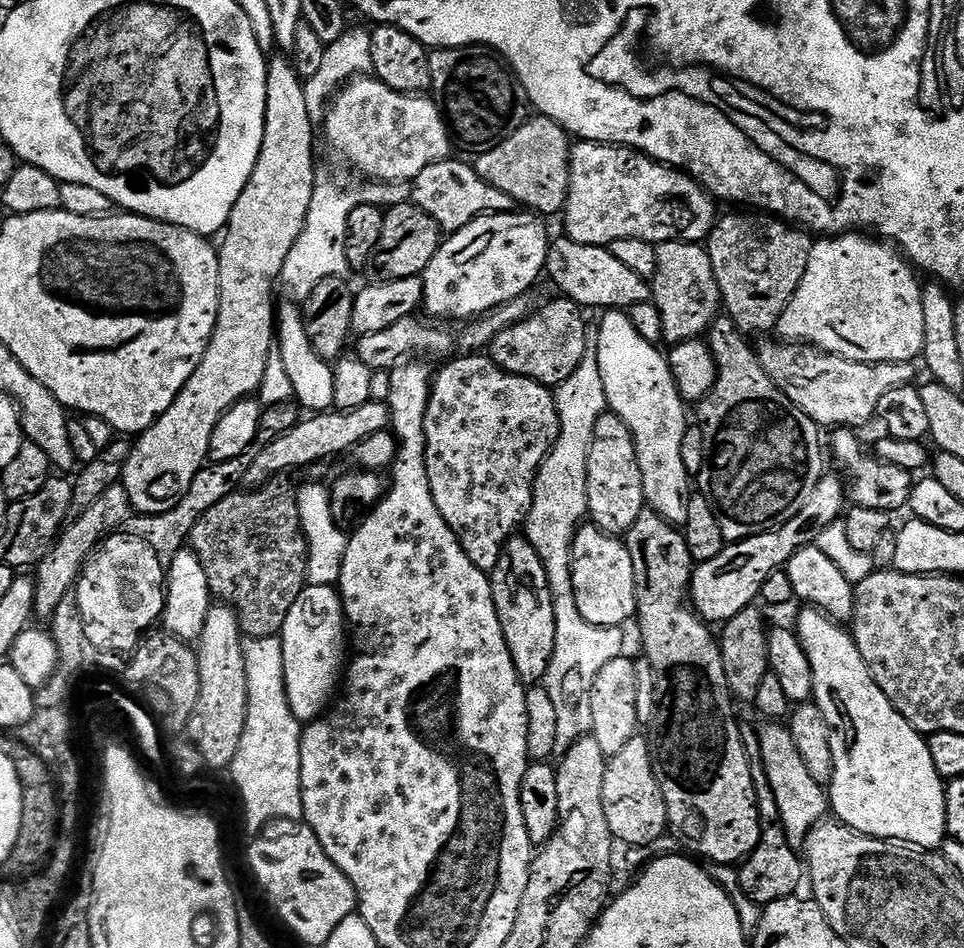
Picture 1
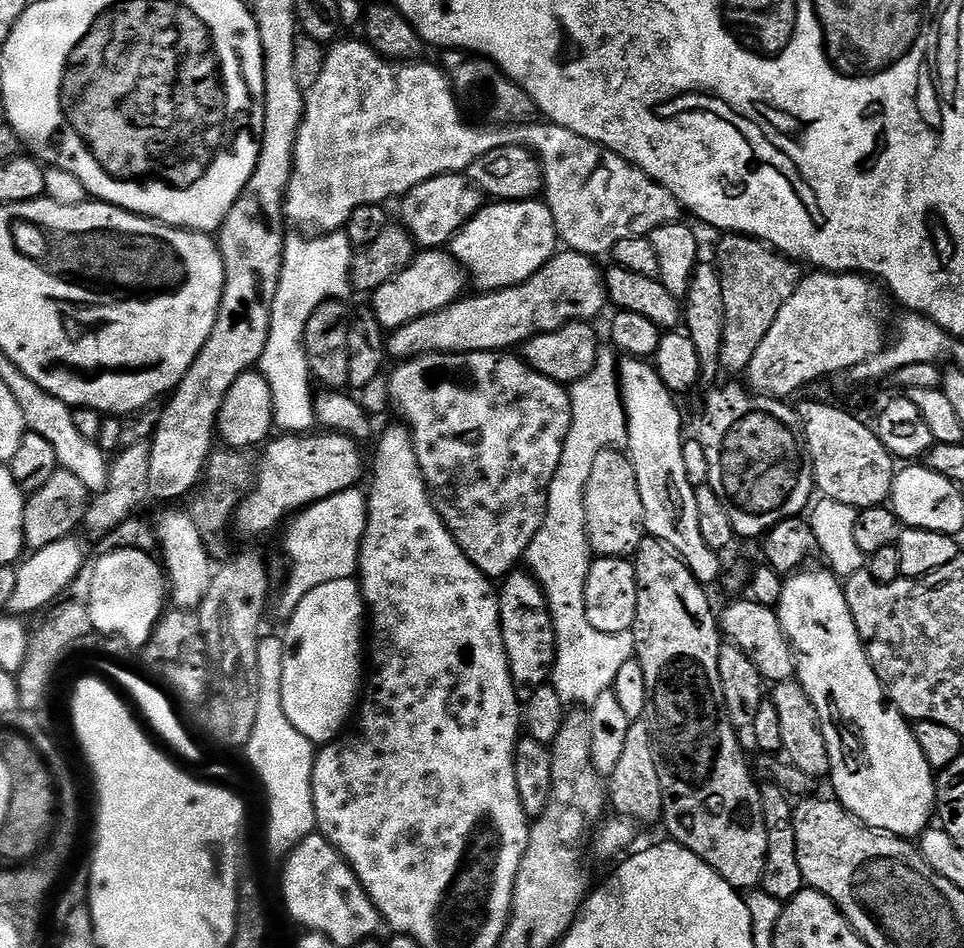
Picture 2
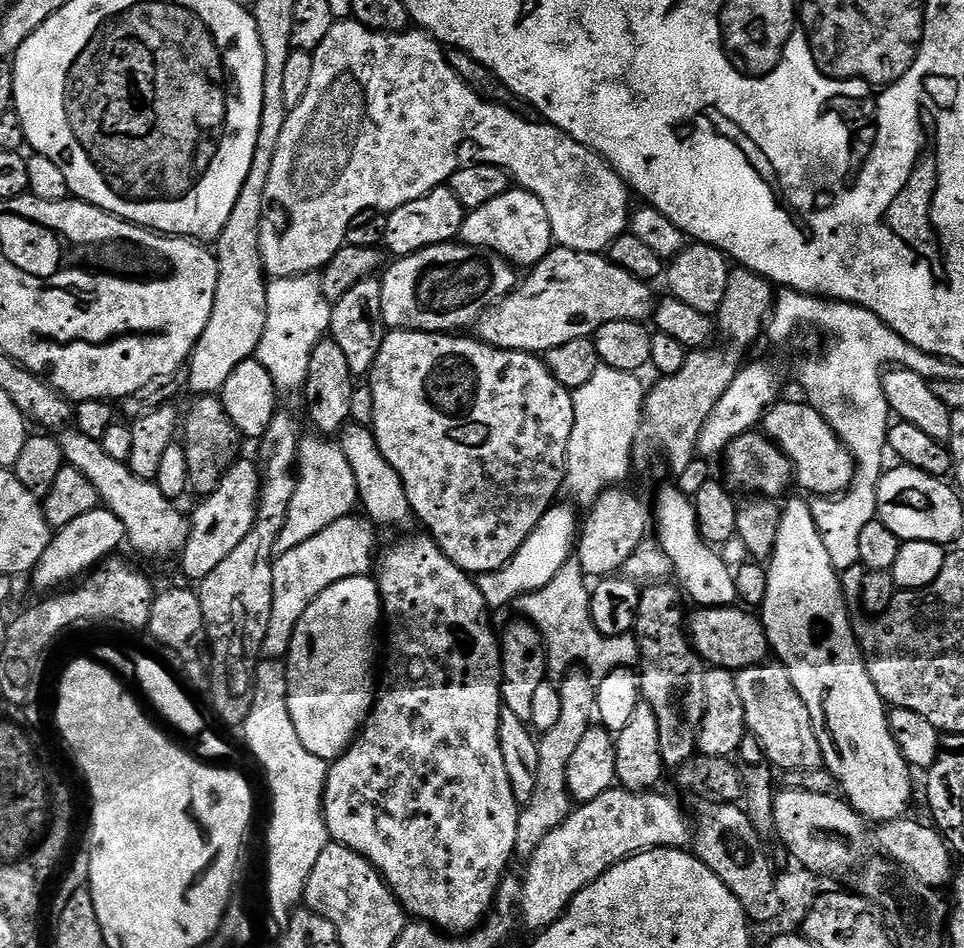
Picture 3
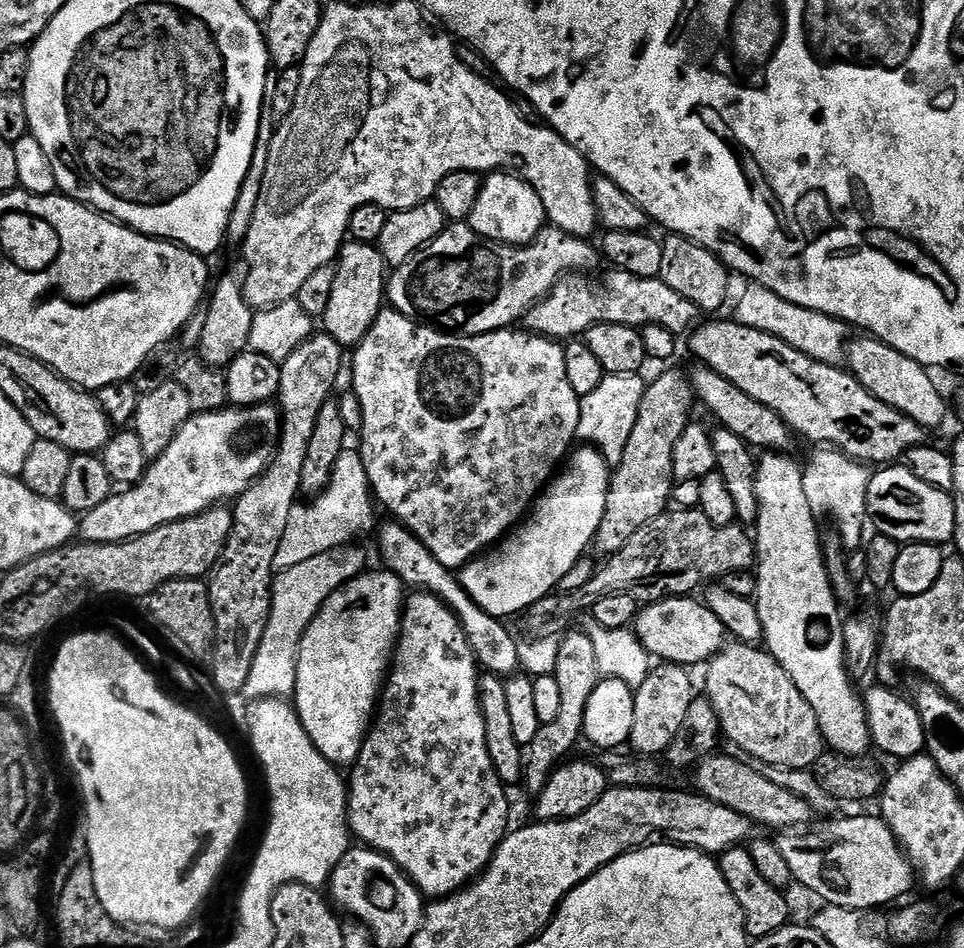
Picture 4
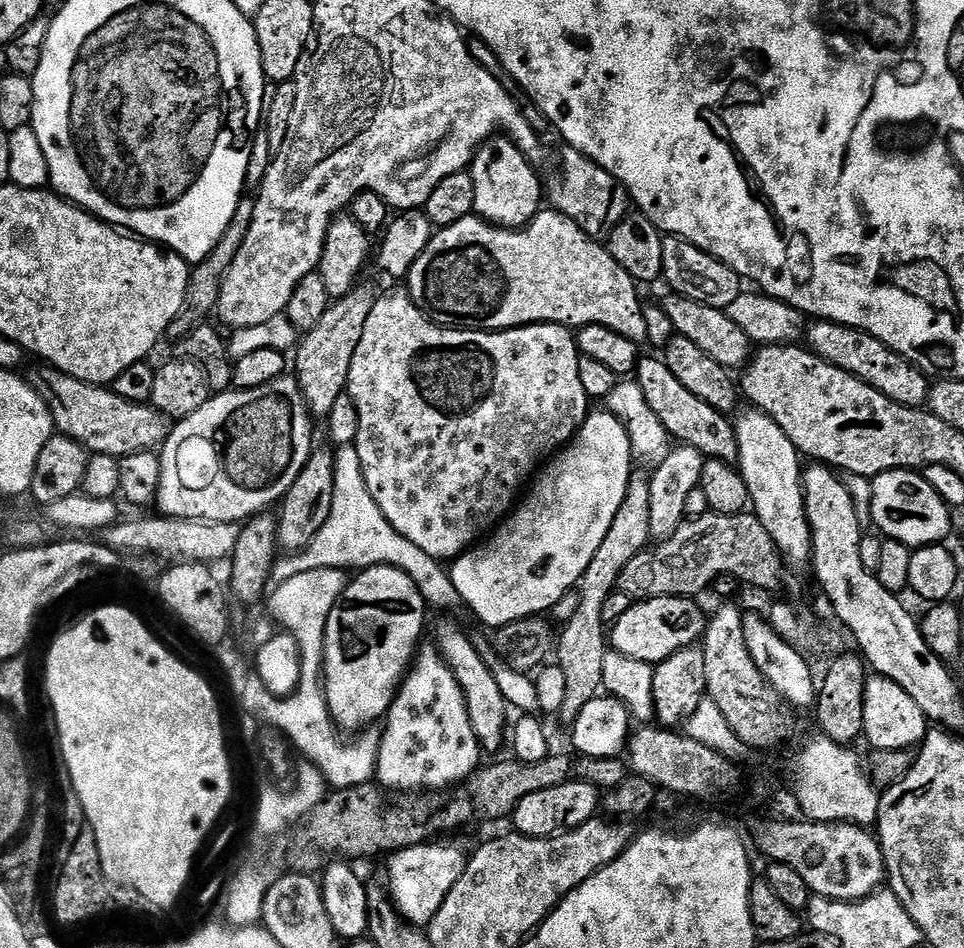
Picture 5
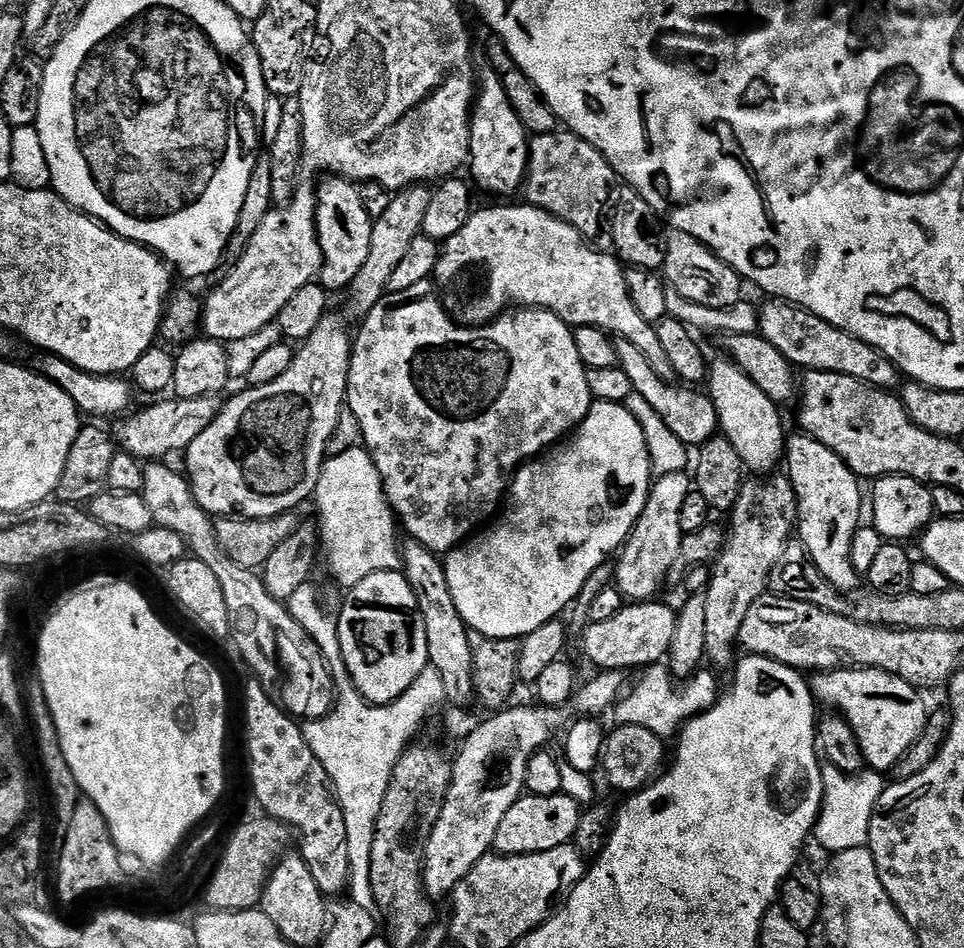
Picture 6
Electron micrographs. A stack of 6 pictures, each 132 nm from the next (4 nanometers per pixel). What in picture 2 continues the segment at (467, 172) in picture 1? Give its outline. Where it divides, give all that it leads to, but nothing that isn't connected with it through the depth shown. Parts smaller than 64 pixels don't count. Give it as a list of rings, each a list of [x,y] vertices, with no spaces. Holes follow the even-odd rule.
[[[445,172],[418,186],[414,186],[399,197],[400,220],[405,232],[424,250],[440,250],[460,231],[460,227],[485,207],[486,197],[467,175]]]

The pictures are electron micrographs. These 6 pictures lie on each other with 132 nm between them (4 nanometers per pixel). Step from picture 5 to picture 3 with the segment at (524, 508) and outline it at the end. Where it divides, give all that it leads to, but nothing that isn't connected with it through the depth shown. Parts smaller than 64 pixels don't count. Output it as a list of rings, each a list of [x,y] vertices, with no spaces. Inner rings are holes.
[[[571,503],[568,504],[553,504],[542,518],[542,522],[534,526],[530,538],[522,542],[518,554],[514,554],[514,558],[506,567],[499,568],[496,572],[483,573],[479,577],[480,593],[489,609],[496,610],[503,604],[511,605],[519,596],[537,592],[551,582],[558,570],[562,570],[564,563],[573,555],[578,539],[578,516],[576,520],[575,512],[577,509]]]

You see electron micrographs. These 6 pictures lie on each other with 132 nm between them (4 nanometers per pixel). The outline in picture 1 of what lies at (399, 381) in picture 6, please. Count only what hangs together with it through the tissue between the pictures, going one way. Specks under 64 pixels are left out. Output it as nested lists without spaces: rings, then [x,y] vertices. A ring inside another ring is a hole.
[[[464,355],[468,356],[462,357],[461,360],[449,359],[447,361],[449,364],[437,376],[435,373],[434,379],[431,381],[428,393],[428,409],[424,415],[423,446],[426,454],[426,470],[430,478],[430,490],[434,494],[434,502],[438,506],[442,518],[446,518],[450,530],[454,530],[454,534],[458,538],[462,550],[466,550],[470,562],[474,562],[474,566],[478,566],[484,572],[491,574],[496,569],[500,555],[504,553],[504,545],[508,543],[509,538],[514,535],[517,529],[523,525],[527,517],[528,508],[532,504],[532,486],[536,479],[536,472],[540,468],[541,462],[552,451],[556,434],[560,431],[560,416],[556,410],[556,397],[549,385],[539,384],[537,380],[531,380],[525,376],[515,376],[509,372],[503,372],[487,355]]]

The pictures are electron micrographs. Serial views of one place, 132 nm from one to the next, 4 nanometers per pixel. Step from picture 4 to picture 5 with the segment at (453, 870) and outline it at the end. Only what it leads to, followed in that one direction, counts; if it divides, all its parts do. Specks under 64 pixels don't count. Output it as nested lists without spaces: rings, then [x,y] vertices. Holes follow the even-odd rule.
[[[421,647],[401,680],[400,689],[396,691],[382,724],[375,774],[379,787],[392,794],[420,794],[425,790],[436,794],[441,790],[451,790],[470,779],[481,767],[480,756],[482,749],[474,734],[474,726],[470,726],[470,714],[466,714],[466,698],[462,686],[458,686],[458,678],[450,666],[446,666],[439,648]]]

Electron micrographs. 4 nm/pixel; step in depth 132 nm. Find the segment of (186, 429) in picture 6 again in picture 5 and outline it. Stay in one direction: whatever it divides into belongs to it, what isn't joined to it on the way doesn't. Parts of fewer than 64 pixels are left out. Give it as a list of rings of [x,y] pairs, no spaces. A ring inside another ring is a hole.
[[[40,366],[37,372],[27,373],[26,379],[40,397],[48,403],[55,431],[83,444],[92,454],[110,454],[117,458],[151,452],[167,440],[170,420],[151,403],[135,404],[122,398],[111,387],[87,384],[78,378],[59,372],[51,366]]]

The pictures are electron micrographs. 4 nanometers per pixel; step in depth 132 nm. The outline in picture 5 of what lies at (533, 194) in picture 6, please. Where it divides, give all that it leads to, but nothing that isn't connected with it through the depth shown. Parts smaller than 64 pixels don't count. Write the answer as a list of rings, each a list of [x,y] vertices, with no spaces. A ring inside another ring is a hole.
[[[565,147],[556,177],[546,184],[546,200],[555,211],[570,218],[592,240],[607,241],[611,232],[630,212],[630,197],[619,182],[602,166],[578,150]]]

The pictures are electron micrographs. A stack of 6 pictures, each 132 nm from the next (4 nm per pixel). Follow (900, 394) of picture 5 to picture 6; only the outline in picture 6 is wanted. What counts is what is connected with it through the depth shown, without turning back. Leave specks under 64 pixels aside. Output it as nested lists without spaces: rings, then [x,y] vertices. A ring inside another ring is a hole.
[[[768,298],[758,308],[758,334],[770,342],[797,369],[809,372],[833,372],[846,374],[855,380],[866,382],[875,388],[892,390],[897,387],[897,368],[877,348],[854,338],[849,332],[830,326],[822,318],[810,314],[804,308],[789,304],[787,300]]]

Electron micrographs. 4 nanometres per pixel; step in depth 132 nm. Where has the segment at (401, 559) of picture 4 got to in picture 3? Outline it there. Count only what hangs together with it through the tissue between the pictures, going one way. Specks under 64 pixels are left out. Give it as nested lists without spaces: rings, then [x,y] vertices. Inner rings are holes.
[[[355,422],[345,424],[343,432],[339,433],[338,443],[340,449],[346,454],[350,466],[354,469],[354,478],[358,482],[360,495],[359,507],[377,529],[404,528],[408,523],[413,523],[414,513],[410,502],[406,498],[406,490],[398,470],[386,462],[382,450],[376,441],[376,434],[371,427],[364,427]]]

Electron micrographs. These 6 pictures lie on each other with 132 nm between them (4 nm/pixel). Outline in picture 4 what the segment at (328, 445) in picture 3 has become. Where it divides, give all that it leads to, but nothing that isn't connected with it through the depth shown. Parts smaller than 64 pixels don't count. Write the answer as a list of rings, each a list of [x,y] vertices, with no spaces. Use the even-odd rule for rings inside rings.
[[[346,450],[338,458],[334,474],[324,491],[311,502],[298,502],[290,510],[286,534],[282,534],[282,542],[278,542],[278,554],[274,554],[275,571],[286,572],[306,559],[359,541],[359,536],[364,536],[372,527],[372,531],[377,527],[376,510],[378,508],[374,503],[362,458],[353,453],[351,456],[351,451]]]

